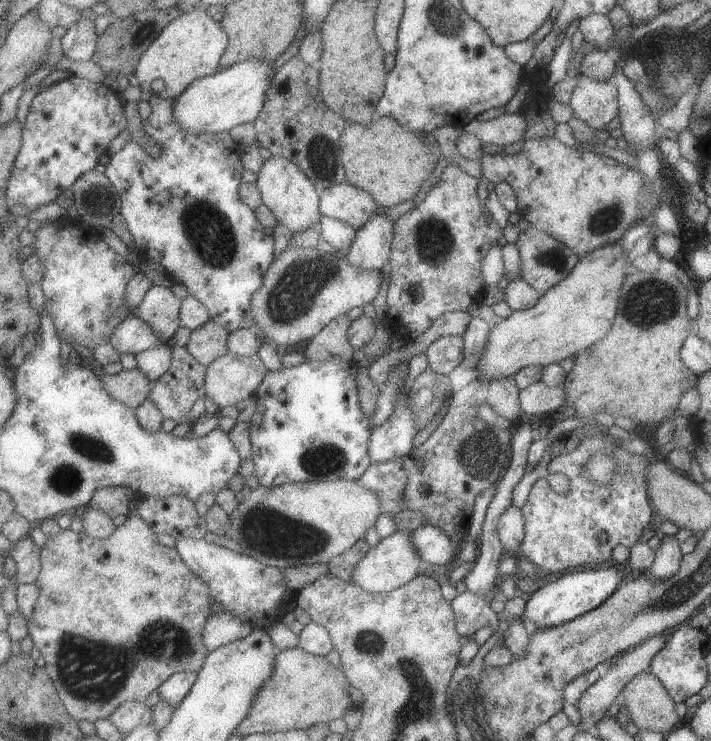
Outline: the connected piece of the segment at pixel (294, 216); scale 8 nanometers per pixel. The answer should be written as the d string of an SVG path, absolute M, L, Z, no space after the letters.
M271 155L257 174L256 183L259 185L264 205L270 209L277 222L295 233L305 232L314 228L323 215L320 209L320 193L305 171L293 160L285 156Z

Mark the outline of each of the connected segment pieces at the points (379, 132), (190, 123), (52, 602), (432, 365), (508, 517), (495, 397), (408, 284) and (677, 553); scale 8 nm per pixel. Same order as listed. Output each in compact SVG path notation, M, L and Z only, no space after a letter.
M378 118L371 124L349 123L339 137L340 159L346 182L368 192L382 211L405 200L414 199L431 176L440 151L431 133L404 129L392 118Z
M252 58L195 80L187 91L176 98L177 122L197 136L219 134L232 131L240 124L255 123L263 110L275 72L277 69L273 68L272 61Z
M129 514L126 522L117 527L115 534L106 539L93 538L84 530L77 533L71 529L62 529L57 536L46 539L42 547L41 560L43 572L41 572L37 581L40 585L40 594L36 600L32 617L28 622L30 636L34 646L44 658L44 669L49 672L51 680L56 684L57 692L60 692L65 708L68 708L68 713L78 721L87 720L94 723L97 720L110 718L124 702L145 702L153 692L157 691L173 675L182 672L201 672L206 659L211 654L211 650L205 646L205 626L207 626L208 620L212 618L211 606L215 604L209 584L205 584L205 581L201 580L189 568L188 564L185 564L184 557L177 547L167 547L161 544L152 525L145 522L139 515Z
M443 335L429 344L426 355L427 368L440 375L451 372L461 362L463 339L458 336Z
M511 505L501 513L497 520L497 536L505 551L517 554L524 537L524 518L520 509Z
M512 376L489 380L486 384L486 403L493 409L495 414L507 420L515 420L521 412L518 401L518 388Z
M449 164L415 208L393 219L395 234L388 260L391 270L385 298L393 326L405 328L409 334L421 334L444 312L465 311L482 304L485 284L481 278L481 259L493 245L497 245L502 230L479 205L477 184L478 179L457 165Z
M674 535L661 537L661 544L657 550L654 550L653 564L647 573L649 576L662 581L667 580L670 576L675 576L682 555Z

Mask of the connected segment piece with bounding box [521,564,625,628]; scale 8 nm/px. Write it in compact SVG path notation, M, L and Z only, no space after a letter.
M606 564L583 568L583 570L577 568L576 572L571 572L571 574L543 578L529 594L521 619L531 620L536 628L553 628L553 626L565 624L597 608L617 588L624 574L625 570Z

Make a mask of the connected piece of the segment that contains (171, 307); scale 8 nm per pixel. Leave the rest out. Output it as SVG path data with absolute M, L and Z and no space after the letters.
M155 285L138 306L139 317L161 336L161 342L170 343L181 322L183 298L178 298L169 287Z

